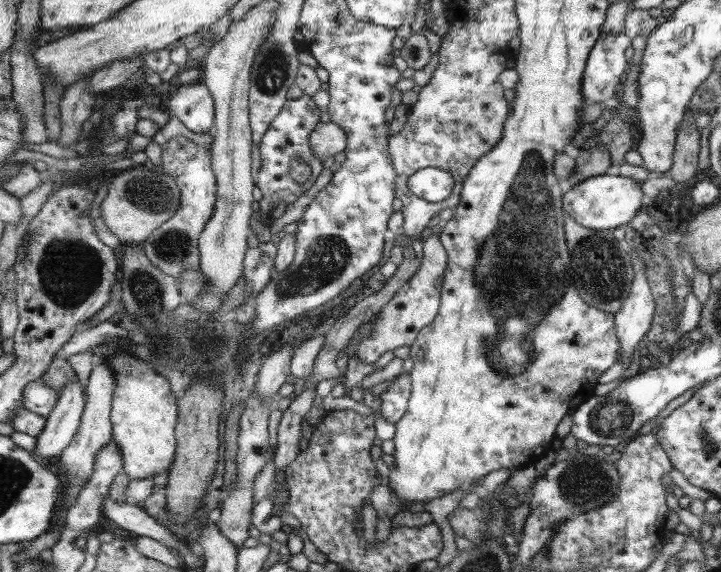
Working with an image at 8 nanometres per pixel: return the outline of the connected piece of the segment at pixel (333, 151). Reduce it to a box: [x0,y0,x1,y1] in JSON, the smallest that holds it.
[309,121,347,163]

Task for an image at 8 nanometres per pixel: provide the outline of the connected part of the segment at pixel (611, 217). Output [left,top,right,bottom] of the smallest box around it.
[564,173,644,230]

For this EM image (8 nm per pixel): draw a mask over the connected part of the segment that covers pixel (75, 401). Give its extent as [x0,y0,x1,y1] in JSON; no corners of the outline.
[36,376,84,463]

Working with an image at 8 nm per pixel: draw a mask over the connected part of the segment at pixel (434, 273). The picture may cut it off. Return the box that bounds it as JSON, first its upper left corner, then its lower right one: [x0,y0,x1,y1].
[357,235,448,364]

